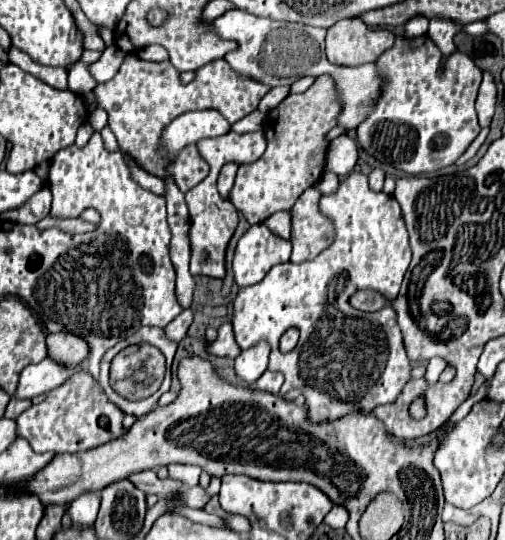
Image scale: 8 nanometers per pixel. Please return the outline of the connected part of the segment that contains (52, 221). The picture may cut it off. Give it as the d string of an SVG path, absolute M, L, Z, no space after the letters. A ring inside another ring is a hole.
M47 215L45 219L41 219L37 223L39 229L49 229L49 227L59 227L63 231L69 231L69 233L87 233L87 231L95 231L97 225L93 223L87 223L83 221L81 217L77 219L65 219L65 217L53 217L53 215Z

